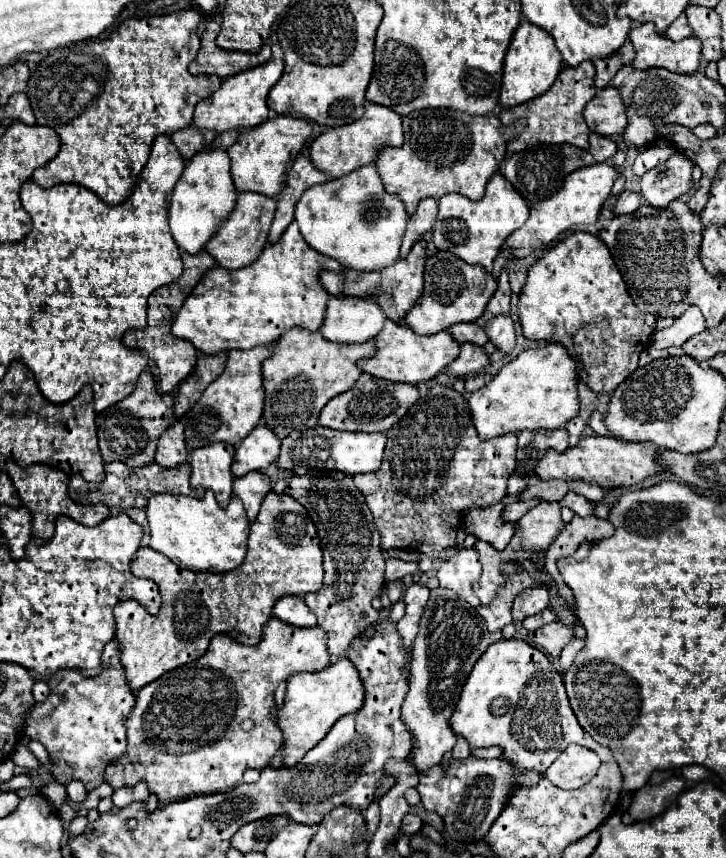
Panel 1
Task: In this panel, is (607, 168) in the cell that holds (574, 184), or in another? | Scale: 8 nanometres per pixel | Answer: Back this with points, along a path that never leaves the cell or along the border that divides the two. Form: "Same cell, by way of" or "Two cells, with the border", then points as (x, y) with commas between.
Same cell, by way of (581, 188)

